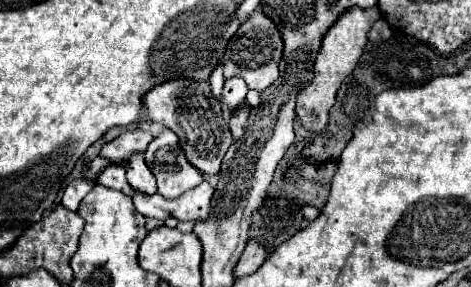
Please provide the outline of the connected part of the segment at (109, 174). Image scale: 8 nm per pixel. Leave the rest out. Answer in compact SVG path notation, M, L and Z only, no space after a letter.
M109 165L109 167L105 167L105 169L99 173L99 177L95 179L95 183L105 185L105 187L109 187L109 189L123 191L125 195L133 195L133 193L131 193L131 185L129 185L127 179L125 179L125 169L123 169L121 165Z

